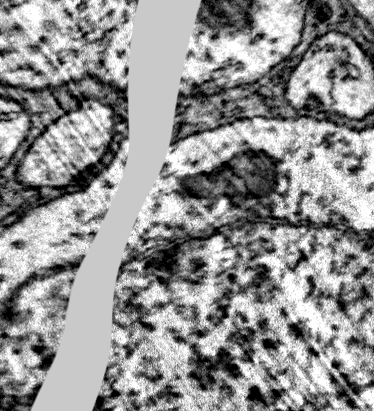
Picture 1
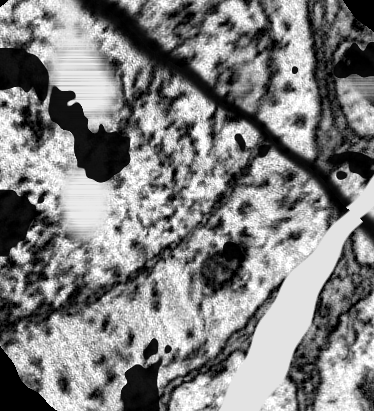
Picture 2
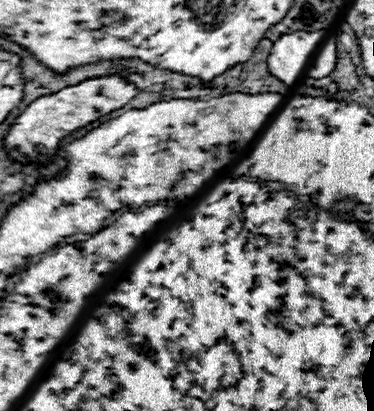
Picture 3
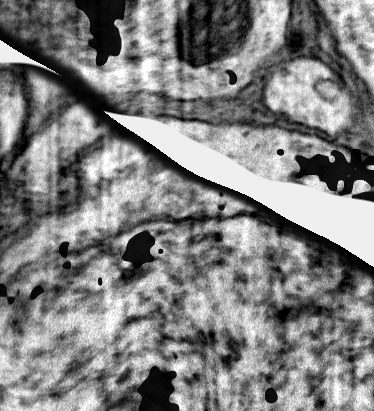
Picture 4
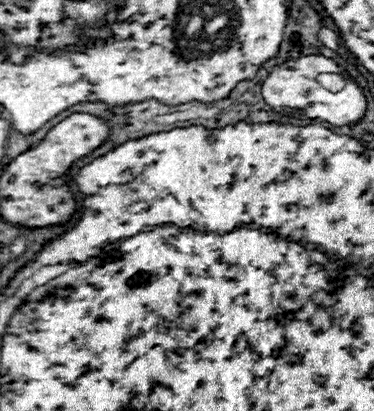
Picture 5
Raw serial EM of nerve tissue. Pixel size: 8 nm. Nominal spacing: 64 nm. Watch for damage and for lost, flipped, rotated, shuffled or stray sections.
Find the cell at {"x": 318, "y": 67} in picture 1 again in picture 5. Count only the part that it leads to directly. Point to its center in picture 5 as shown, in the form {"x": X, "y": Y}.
{"x": 291, "y": 89}

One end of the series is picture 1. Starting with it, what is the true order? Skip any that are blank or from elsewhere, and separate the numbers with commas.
1, 2, 3, 4, 5

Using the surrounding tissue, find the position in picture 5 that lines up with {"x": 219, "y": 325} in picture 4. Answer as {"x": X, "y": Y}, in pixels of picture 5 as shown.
{"x": 223, "y": 332}

